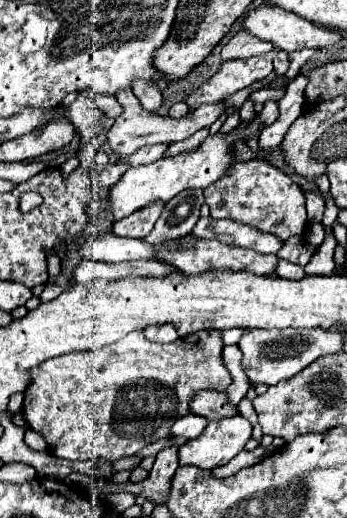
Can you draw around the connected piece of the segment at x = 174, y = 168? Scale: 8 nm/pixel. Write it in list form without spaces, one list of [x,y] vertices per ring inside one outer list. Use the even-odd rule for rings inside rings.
[[[265,102],[263,110],[257,114],[257,118],[249,124],[249,126],[239,126],[235,132],[223,136],[221,132],[215,136],[209,136],[195,152],[189,154],[179,154],[173,158],[161,158],[153,164],[145,164],[145,166],[135,166],[129,168],[119,182],[115,182],[109,190],[109,202],[107,202],[107,210],[113,216],[113,222],[133,214],[135,210],[141,210],[145,206],[151,206],[155,202],[169,202],[173,196],[177,196],[179,192],[187,190],[187,188],[207,188],[209,184],[213,184],[215,180],[219,180],[229,168],[231,168],[231,144],[237,138],[251,138],[253,134],[257,134],[263,126],[271,124],[277,118],[277,102]]]

